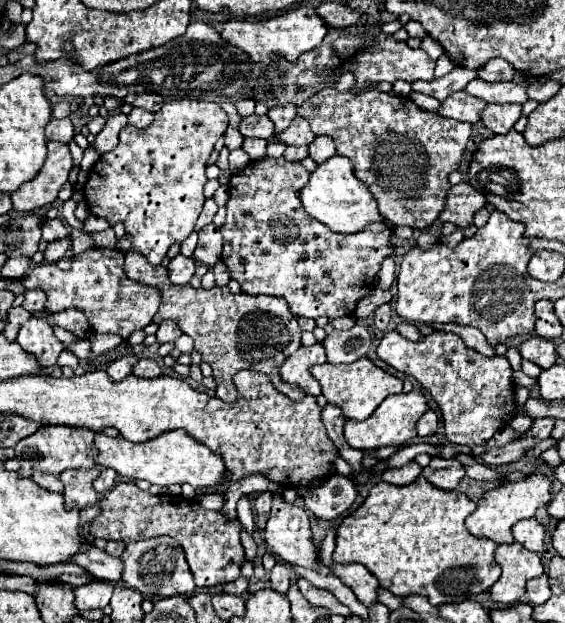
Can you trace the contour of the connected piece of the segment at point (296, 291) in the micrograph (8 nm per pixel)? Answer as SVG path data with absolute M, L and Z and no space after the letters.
M264 157L252 161L240 173L234 173L230 179L230 199L226 203L228 215L220 227L224 235L222 261L230 269L230 277L236 279L248 295L284 297L290 311L300 317L346 317L352 315L356 305L374 291L374 277L380 271L382 261L396 255L396 243L386 223L372 223L360 233L344 235L334 233L320 221L308 217L300 201L300 189L308 183L308 177L310 173L300 163L286 161L284 157Z

